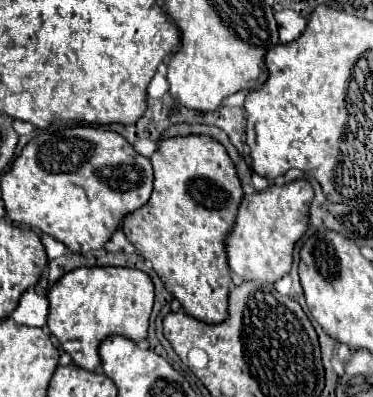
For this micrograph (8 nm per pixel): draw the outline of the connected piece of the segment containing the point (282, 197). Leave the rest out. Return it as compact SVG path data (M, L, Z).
M295 179L285 185L271 185L267 191L245 195L237 213L237 223L227 239L231 271L247 281L263 283L275 283L289 275L295 243L309 229L311 201L313 187L305 179Z

